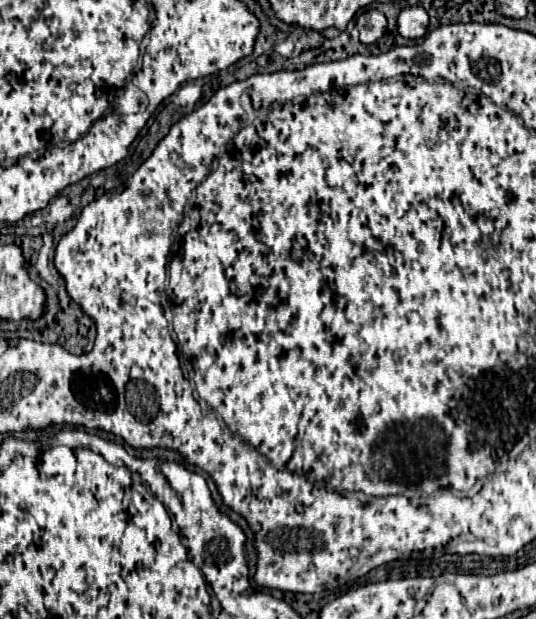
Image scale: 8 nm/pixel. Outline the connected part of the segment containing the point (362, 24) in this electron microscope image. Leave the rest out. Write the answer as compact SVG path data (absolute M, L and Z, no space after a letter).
M367 9L365 13L361 13L357 17L357 29L359 29L361 43L371 45L383 37L383 33L387 29L387 19L377 9Z

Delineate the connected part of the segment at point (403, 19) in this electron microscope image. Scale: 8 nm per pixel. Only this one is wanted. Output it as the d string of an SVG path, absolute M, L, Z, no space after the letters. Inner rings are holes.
M405 7L397 17L397 31L405 39L421 39L427 33L429 15L423 7Z

